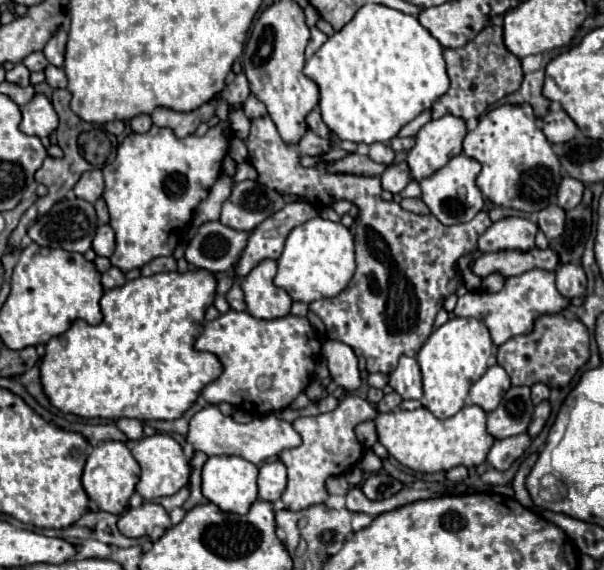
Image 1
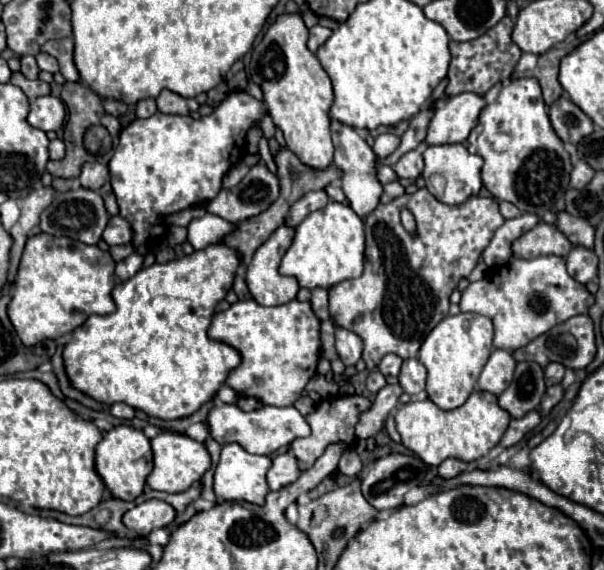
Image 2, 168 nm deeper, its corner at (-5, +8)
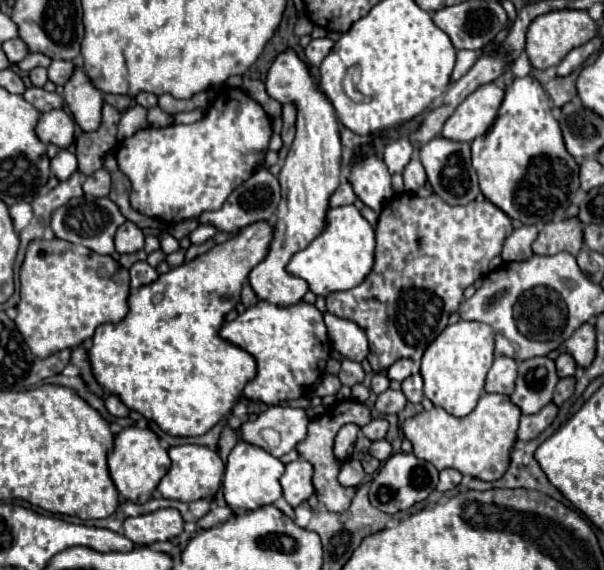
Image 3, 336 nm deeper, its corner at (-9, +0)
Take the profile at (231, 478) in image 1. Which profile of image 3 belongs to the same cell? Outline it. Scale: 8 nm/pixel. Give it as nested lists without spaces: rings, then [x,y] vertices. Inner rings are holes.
[[[239,441],[229,453],[227,469],[223,477],[223,495],[227,505],[239,507],[239,509],[259,509],[263,505],[275,503],[279,497],[283,497],[281,483],[279,483],[283,471],[285,471],[285,465],[277,457],[273,457],[271,453],[267,453],[265,449],[253,443]]]

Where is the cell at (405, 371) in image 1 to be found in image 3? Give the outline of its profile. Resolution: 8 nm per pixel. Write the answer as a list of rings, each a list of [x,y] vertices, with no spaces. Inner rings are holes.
[[[411,375],[401,383],[401,391],[405,393],[407,401],[419,405],[423,401],[423,379],[421,375]]]

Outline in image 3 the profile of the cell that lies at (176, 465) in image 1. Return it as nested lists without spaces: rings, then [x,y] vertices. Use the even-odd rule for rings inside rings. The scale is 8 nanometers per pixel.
[[[179,445],[179,447],[169,449],[169,457],[171,457],[173,465],[157,487],[161,497],[185,501],[185,503],[205,499],[205,497],[211,497],[211,499],[215,497],[217,489],[221,487],[221,479],[223,479],[223,471],[225,471],[225,465],[217,451],[213,451],[209,447],[201,447],[201,445]]]

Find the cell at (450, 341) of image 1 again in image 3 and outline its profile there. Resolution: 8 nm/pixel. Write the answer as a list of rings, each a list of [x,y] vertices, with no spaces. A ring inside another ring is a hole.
[[[457,321],[455,325],[447,325],[421,359],[424,396],[455,417],[469,415],[483,393],[485,375],[493,363],[493,337],[493,329],[485,323]]]

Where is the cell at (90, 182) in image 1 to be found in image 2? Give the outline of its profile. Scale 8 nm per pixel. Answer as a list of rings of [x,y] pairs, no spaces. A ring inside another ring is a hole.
[[[89,163],[89,165],[83,165],[83,171],[81,171],[81,185],[87,187],[87,189],[101,189],[101,185],[109,179],[109,169],[107,165],[103,163]]]

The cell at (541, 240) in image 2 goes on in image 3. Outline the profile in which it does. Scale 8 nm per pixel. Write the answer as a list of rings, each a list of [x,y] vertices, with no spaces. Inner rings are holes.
[[[567,217],[561,221],[551,221],[543,227],[537,241],[533,243],[533,251],[537,255],[555,255],[559,251],[569,251],[577,255],[583,247],[583,221],[579,217]]]

